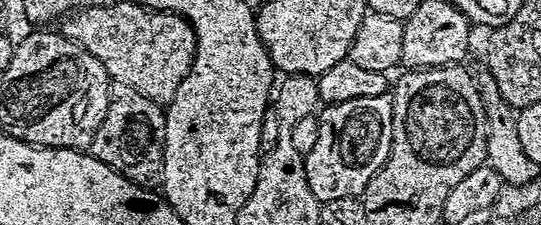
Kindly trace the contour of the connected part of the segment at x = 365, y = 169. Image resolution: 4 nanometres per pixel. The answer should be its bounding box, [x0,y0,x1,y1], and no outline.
[304,93,395,203]

